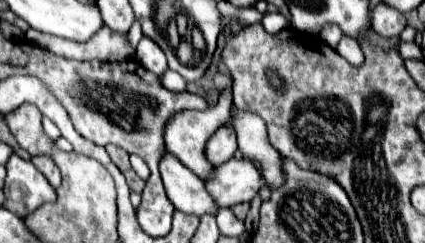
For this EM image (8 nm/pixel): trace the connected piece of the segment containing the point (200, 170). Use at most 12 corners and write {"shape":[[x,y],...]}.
{"shape":[[232,91],[206,111],[178,111],[166,121],[164,143],[206,179],[210,135],[232,115]]}

